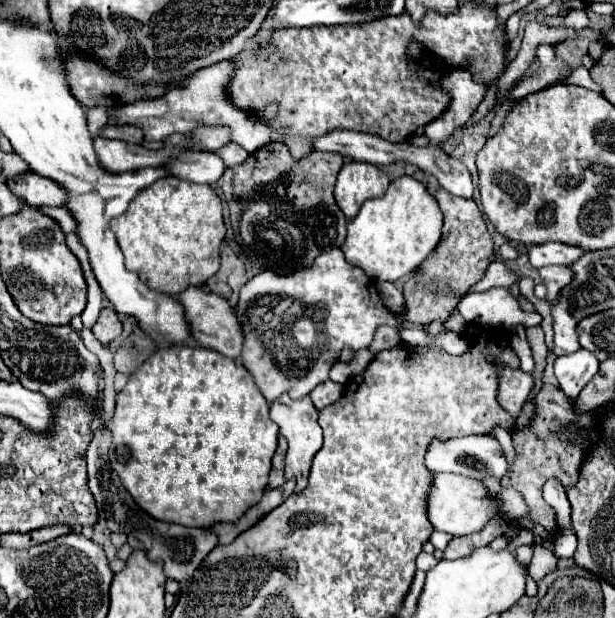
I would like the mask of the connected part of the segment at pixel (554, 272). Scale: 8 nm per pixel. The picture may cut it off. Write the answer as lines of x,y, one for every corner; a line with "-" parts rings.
543,266
539,268
539,276
543,284
547,286
547,298
545,300
555,300
561,288
565,288
573,280
573,272
567,266

